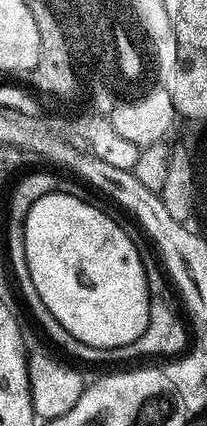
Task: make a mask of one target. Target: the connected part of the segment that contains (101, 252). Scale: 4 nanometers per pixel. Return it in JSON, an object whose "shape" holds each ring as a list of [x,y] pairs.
{"shape":[[[57,191],[42,195],[42,199],[38,199],[34,203],[34,207],[30,207],[25,219],[26,263],[29,265],[30,278],[34,281],[35,290],[38,291],[38,295],[42,295],[42,303],[46,303],[46,307],[50,307],[50,315],[54,315],[54,319],[58,319],[58,323],[62,323],[62,327],[66,327],[66,331],[70,331],[70,335],[74,335],[74,339],[82,339],[82,343],[95,349],[117,349],[134,343],[134,339],[141,337],[148,326],[150,296],[144,274],[144,264],[140,258],[137,242],[132,242],[131,235],[114,218],[107,217],[98,206],[91,205],[90,202],[84,200],[83,196],[75,197],[66,191]]]}

